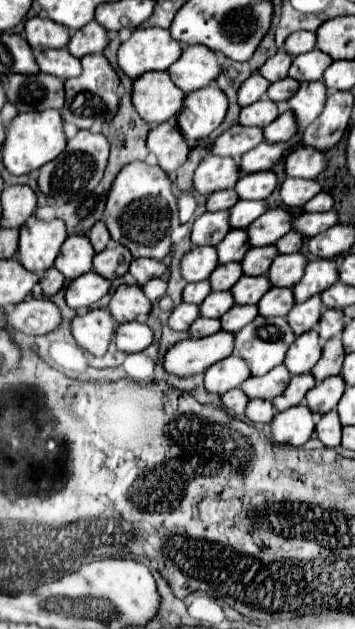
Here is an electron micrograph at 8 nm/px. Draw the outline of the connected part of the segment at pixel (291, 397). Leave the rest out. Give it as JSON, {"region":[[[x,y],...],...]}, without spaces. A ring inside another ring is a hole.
{"region":[[[302,373],[302,375],[292,375],[288,387],[284,389],[282,395],[272,399],[272,405],[276,411],[284,411],[292,405],[300,405],[302,397],[308,393],[308,389],[312,389],[316,385],[316,379],[310,373]]]}

